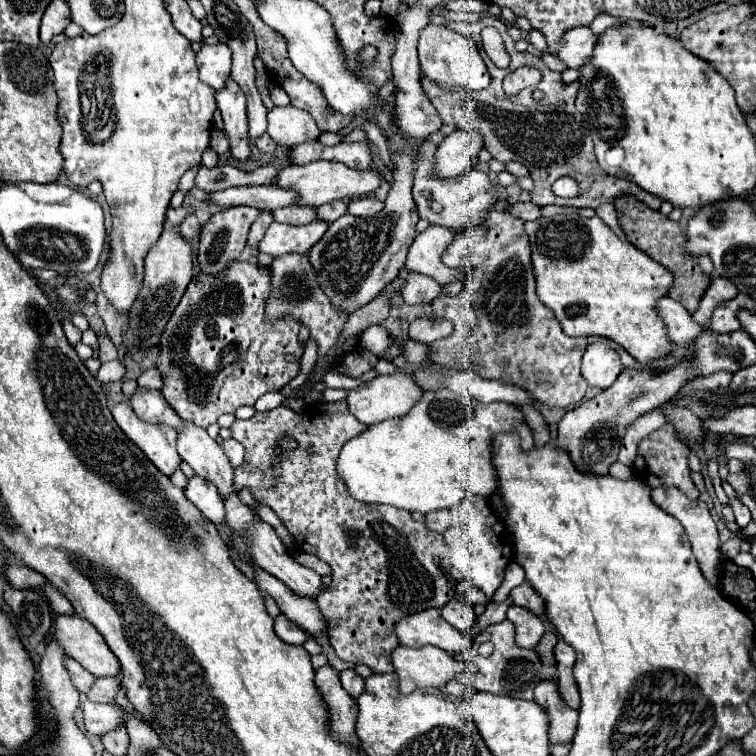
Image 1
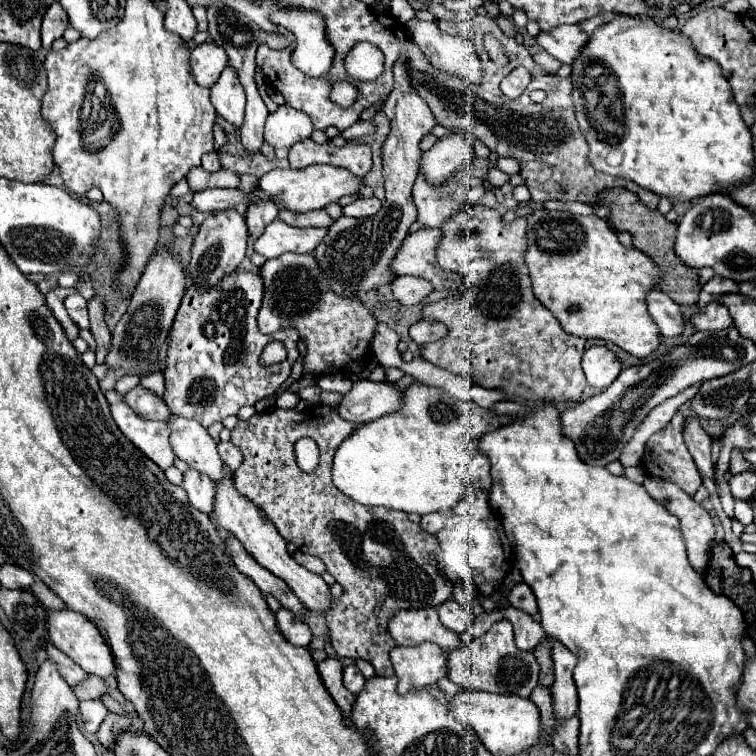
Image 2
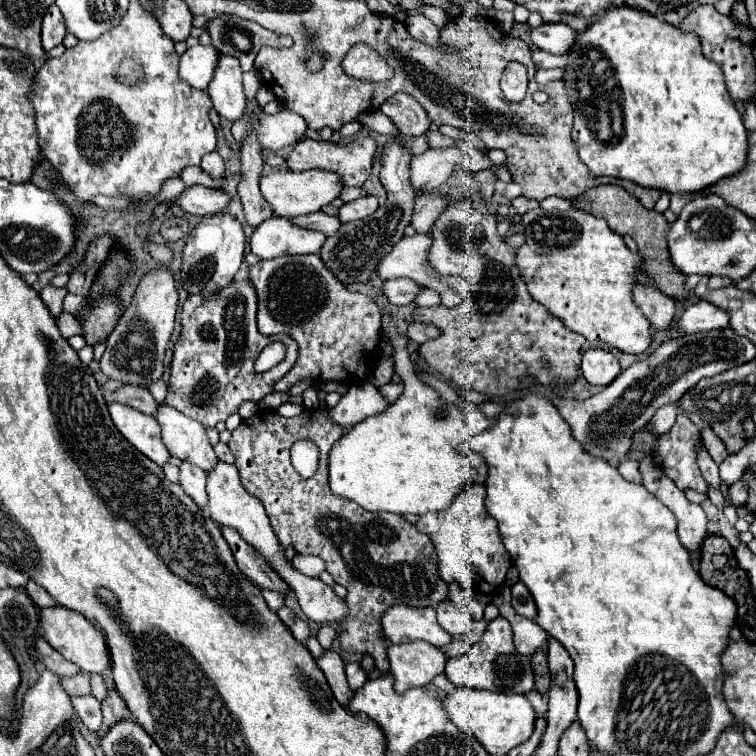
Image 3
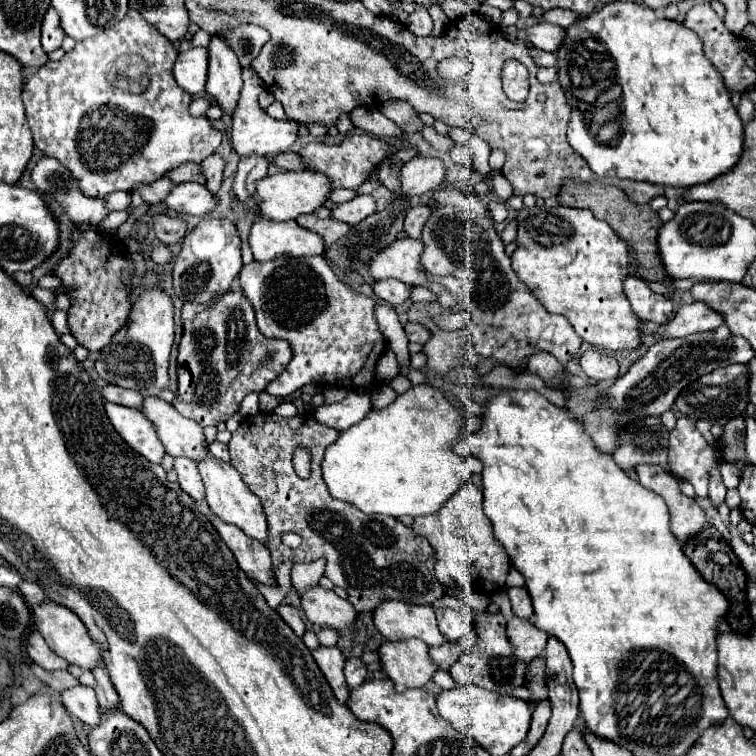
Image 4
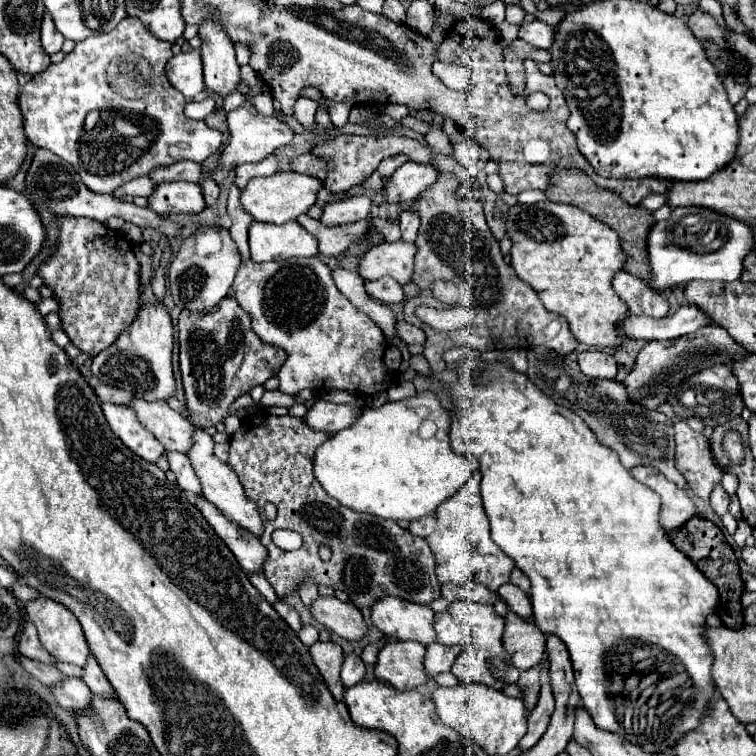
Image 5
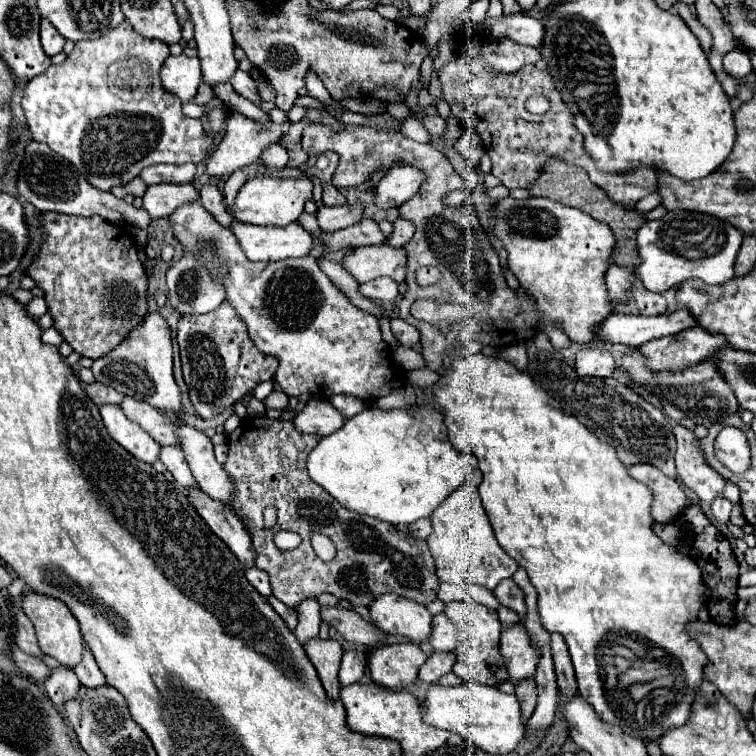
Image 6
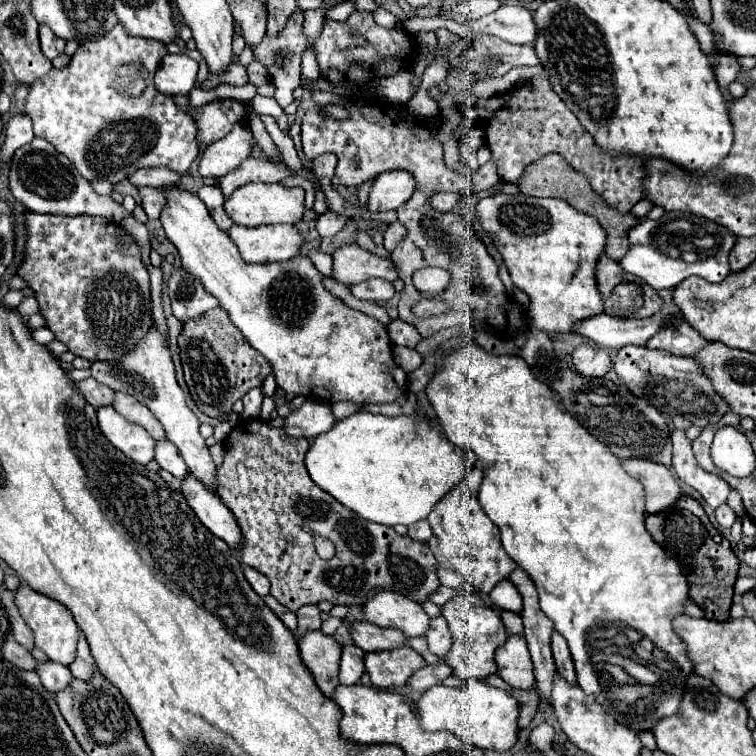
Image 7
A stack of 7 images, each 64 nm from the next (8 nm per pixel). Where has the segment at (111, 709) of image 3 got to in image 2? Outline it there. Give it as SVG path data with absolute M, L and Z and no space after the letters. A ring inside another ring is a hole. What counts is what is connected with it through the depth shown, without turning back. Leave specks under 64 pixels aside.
M110 714L108 720L104 720L104 724L100 726L100 732L96 734L100 744L106 748L106 750L114 750L114 744L116 744L116 738L128 730L130 726L130 718L128 716L118 716L118 714Z

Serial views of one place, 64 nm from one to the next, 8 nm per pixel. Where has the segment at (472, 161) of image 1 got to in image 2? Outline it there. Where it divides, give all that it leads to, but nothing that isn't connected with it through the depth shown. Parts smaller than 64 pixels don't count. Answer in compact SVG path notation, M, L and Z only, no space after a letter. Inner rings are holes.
M462 134L440 138L428 152L422 154L420 172L432 184L444 184L448 178L464 170L474 160L474 140Z

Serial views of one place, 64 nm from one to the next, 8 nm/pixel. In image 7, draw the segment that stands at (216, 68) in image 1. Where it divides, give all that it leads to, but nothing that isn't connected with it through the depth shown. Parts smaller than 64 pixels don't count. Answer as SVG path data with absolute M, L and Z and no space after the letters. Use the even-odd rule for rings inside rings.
M166 54L156 70L156 88L170 96L188 96L196 84L198 62L186 54Z

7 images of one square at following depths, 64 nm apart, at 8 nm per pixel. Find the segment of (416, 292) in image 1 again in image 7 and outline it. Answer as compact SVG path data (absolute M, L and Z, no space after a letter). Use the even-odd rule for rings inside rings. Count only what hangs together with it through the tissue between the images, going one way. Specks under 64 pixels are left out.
M370 278L366 282L352 286L350 290L356 298L370 300L370 302L388 302L396 294L392 282L388 282L384 278Z

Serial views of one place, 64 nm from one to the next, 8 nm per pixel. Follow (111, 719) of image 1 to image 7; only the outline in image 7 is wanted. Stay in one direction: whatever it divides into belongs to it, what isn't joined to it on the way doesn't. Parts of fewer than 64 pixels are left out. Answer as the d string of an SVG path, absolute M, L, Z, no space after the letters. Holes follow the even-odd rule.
M42 662L36 672L38 672L44 688L52 694L56 694L72 684L72 672L68 666L62 666L56 662Z

